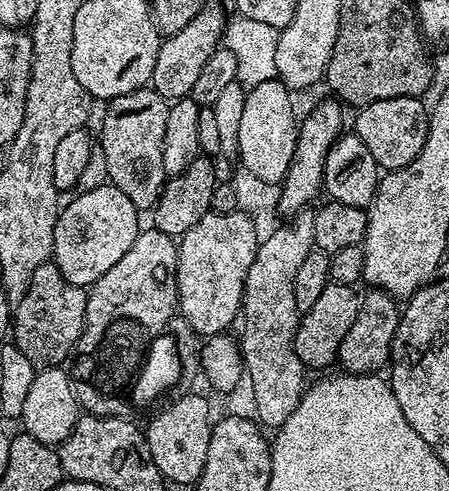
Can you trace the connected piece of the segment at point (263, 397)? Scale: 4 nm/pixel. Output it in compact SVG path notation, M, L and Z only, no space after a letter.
M302 210L290 224L282 223L271 238L258 243L255 262L247 270L245 293L241 299L245 329L239 335L241 359L245 362L247 384L253 387L256 419L266 429L276 430L299 406L307 387L307 369L295 354L295 334L299 313L295 306L295 270L315 250L313 212Z

